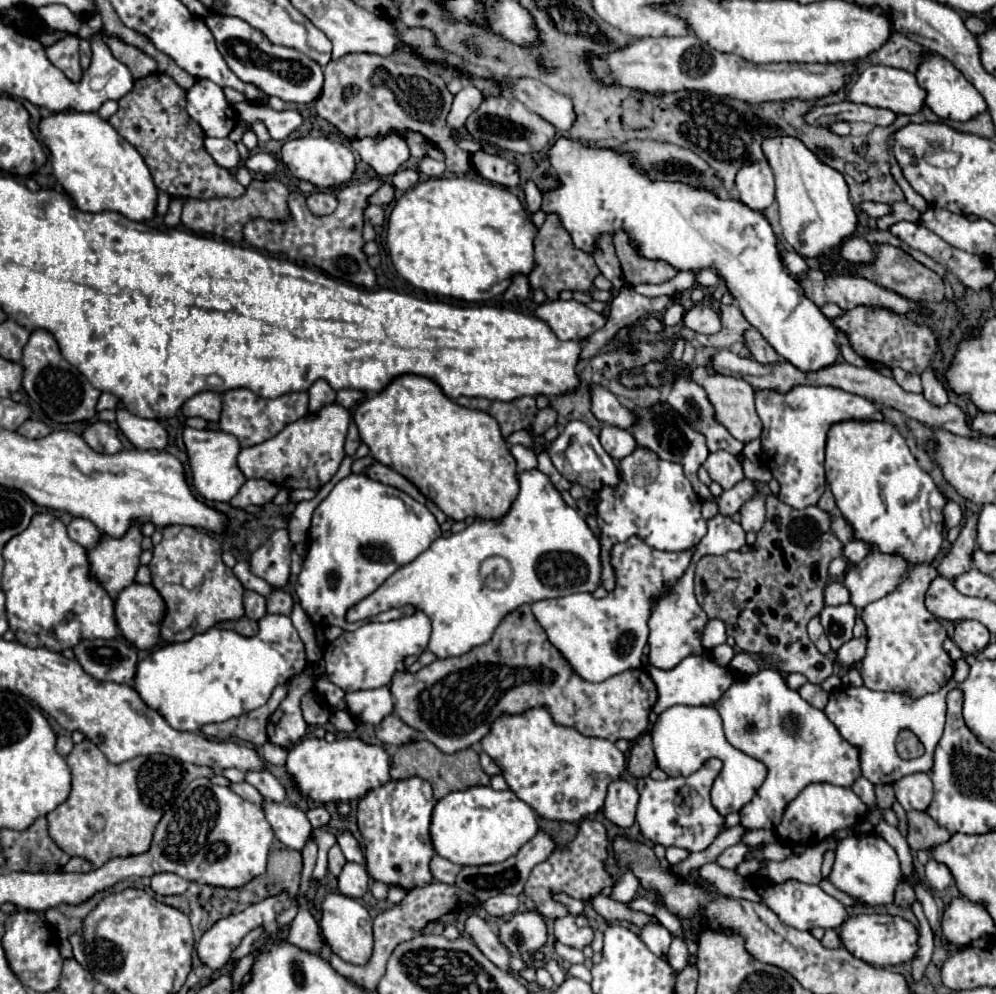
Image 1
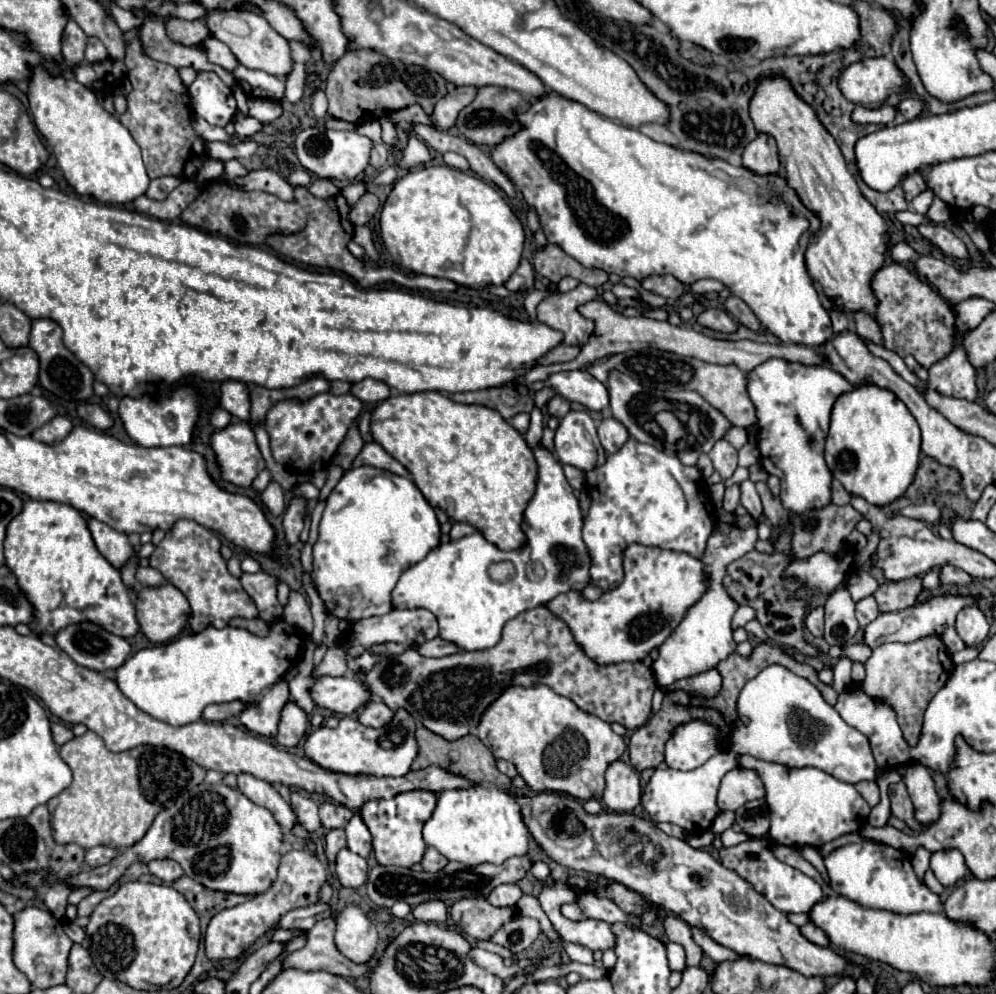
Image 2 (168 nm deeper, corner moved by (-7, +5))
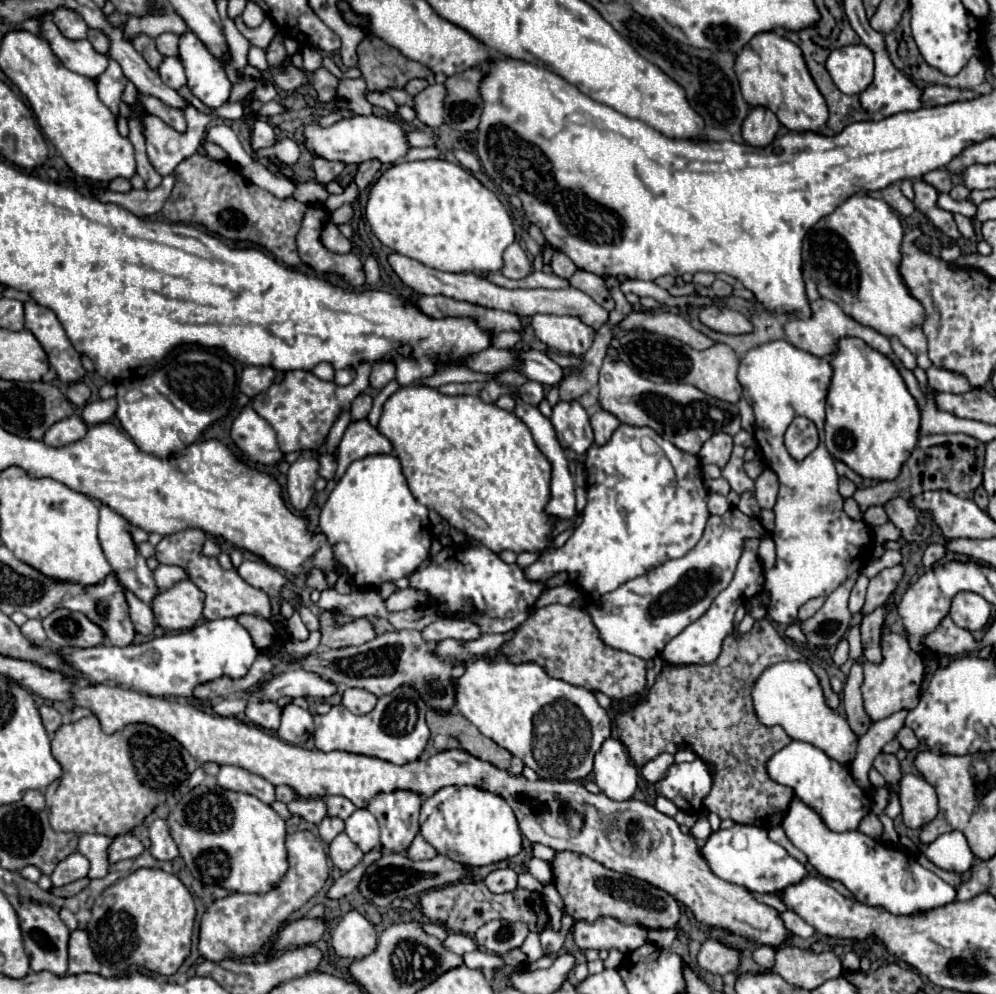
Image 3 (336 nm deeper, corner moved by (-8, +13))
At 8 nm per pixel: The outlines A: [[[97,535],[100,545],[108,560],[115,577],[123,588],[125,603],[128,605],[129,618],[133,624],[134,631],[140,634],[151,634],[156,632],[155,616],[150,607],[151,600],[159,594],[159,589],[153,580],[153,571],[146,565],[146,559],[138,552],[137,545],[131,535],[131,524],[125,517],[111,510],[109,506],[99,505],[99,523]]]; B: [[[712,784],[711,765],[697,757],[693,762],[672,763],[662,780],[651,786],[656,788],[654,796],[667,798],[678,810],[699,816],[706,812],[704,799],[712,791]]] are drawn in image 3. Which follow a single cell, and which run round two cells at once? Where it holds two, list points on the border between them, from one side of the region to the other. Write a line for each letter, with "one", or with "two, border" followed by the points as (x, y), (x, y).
A: two, border (123, 589), (129, 589), (140, 599), (149, 603)
B: one

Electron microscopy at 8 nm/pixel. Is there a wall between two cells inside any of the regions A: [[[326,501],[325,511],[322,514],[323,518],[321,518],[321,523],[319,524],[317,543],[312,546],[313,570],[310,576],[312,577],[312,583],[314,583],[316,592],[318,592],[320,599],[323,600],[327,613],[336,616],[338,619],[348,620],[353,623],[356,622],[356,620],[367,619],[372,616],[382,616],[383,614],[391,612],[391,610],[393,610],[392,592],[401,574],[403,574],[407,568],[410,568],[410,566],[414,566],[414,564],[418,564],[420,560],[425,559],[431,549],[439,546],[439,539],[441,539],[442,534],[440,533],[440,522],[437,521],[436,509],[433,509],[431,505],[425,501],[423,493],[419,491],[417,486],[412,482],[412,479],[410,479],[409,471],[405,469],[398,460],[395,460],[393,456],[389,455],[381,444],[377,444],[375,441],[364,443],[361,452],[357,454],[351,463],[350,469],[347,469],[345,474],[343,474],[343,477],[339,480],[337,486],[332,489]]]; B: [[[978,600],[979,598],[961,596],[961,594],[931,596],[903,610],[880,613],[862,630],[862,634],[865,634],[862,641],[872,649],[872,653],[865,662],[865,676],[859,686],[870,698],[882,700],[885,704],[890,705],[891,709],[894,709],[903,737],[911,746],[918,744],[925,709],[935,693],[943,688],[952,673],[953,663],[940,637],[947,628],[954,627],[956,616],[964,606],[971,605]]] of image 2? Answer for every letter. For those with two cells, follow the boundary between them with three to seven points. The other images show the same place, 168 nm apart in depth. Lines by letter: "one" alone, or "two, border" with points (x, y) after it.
A: two, border (350, 469), (367, 464), (387, 469), (399, 475), (408, 476)
B: two, border (939, 637), (927, 635), (908, 643), (887, 641), (880, 643), (872, 649)

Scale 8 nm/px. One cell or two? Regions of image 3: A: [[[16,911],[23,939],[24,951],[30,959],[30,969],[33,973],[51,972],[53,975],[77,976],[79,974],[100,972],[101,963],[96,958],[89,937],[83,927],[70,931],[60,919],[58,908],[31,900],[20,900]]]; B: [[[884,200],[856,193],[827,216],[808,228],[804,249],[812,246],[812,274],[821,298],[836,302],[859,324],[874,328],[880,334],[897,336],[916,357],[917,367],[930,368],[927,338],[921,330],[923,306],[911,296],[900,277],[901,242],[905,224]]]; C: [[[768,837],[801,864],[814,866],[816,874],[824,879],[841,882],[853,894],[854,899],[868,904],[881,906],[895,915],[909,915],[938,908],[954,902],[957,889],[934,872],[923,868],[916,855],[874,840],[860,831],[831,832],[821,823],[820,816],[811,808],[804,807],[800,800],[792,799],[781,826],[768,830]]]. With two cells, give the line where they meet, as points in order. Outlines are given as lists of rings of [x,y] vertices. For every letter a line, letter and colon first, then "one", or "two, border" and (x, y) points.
A: two, border (71, 931), (67, 944), (67, 974)
B: one
C: two, border (781, 826), (785, 835), (806, 856), (808, 865)

